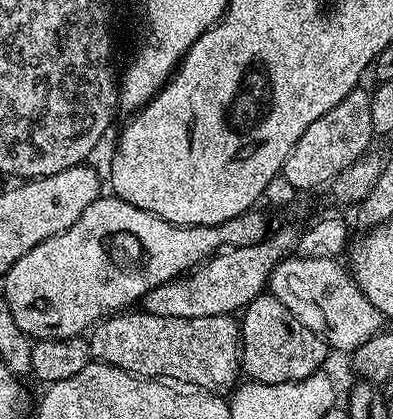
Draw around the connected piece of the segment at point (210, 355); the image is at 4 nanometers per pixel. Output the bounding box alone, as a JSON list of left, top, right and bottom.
[88,309,242,392]

